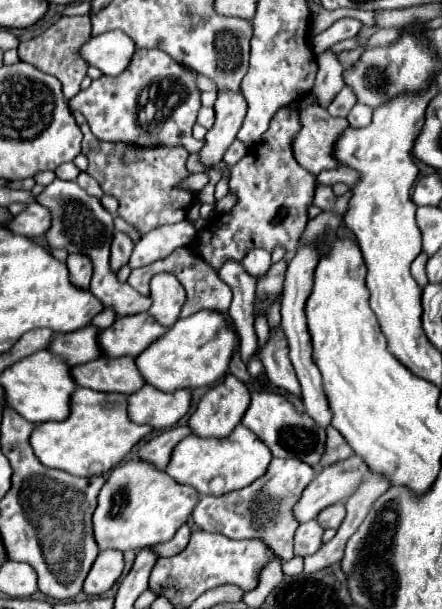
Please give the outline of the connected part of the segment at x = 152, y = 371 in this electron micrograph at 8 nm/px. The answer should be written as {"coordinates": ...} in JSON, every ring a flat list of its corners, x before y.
{"coordinates":[[202,309,192,317,178,319,174,327,170,327,168,333,160,337,160,341,154,341,144,353,140,353,140,357,136,357,136,365,146,383,162,391,172,393,186,387,196,389,220,381,228,373,228,365,238,347,240,341,224,315,218,311]]}

